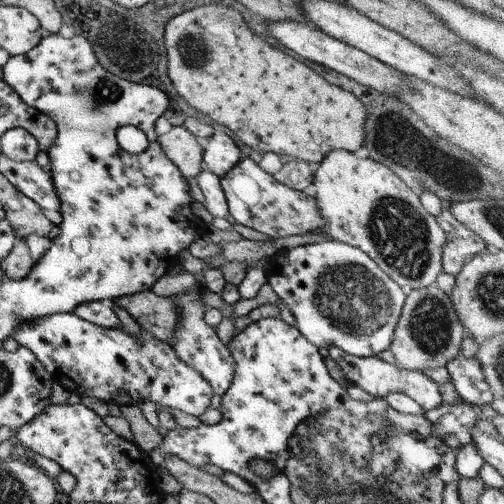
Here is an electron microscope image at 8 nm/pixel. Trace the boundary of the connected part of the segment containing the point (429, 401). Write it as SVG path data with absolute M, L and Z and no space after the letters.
M328 346L327 350L331 360L341 368L341 372L343 372L348 382L360 387L375 398L383 399L388 392L400 392L412 398L424 411L435 408L442 403L438 385L423 375L421 371L399 368L395 363L386 363L375 355L372 357L358 357L347 354L334 346Z

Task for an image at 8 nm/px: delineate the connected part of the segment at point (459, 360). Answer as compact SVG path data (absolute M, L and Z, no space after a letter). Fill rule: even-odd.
M457 356L448 360L444 367L459 398L472 405L491 404L492 392L484 380L484 374L476 356L471 358Z

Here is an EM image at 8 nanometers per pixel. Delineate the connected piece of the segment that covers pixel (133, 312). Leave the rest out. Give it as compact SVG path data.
M141 291L120 296L113 303L123 308L141 330L170 346L172 330L180 317L171 297L160 297L151 291Z

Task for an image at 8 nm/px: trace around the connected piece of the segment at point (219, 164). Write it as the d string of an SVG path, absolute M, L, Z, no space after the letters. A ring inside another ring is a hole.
M217 132L203 142L202 168L219 178L225 176L242 157L235 142L223 132Z

